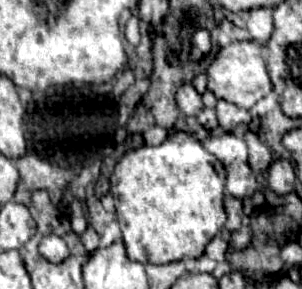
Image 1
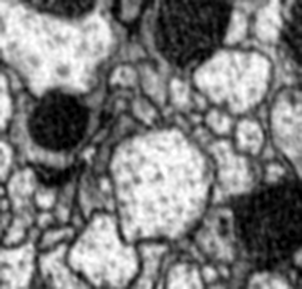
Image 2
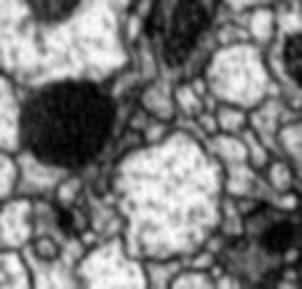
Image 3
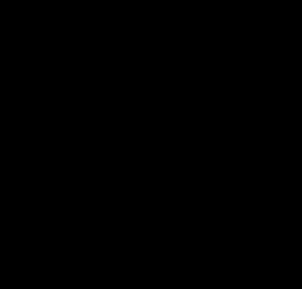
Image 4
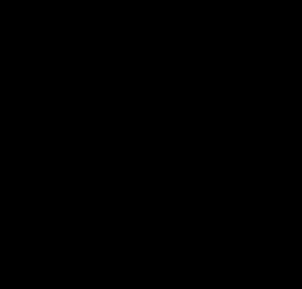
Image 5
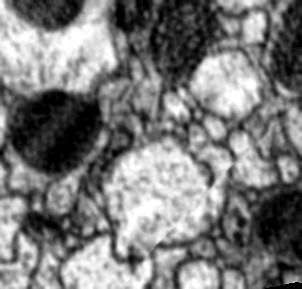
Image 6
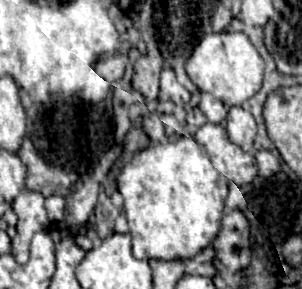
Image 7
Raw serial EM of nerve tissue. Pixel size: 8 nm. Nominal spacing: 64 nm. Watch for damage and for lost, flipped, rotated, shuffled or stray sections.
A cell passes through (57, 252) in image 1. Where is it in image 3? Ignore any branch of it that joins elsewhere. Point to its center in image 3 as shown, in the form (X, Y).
(45, 247)

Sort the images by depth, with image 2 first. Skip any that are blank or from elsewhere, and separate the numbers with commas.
2, 7, 6, 3, 1

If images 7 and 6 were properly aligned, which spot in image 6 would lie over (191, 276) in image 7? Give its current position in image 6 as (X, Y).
(191, 257)

